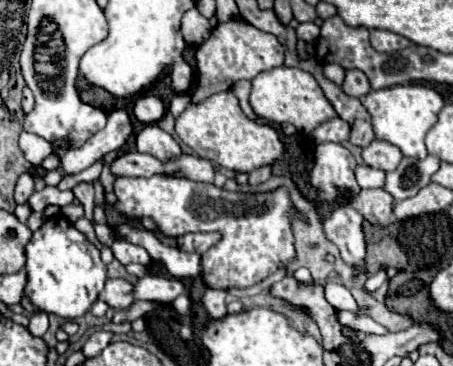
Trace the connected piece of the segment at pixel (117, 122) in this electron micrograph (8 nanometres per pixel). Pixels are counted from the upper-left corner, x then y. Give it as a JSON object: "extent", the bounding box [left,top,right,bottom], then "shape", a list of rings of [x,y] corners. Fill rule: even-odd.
{"extent":[60,110,132,174],"shape":[[[114,110],[108,114],[108,124],[90,136],[80,148],[70,148],[62,158],[60,164],[66,174],[78,174],[92,166],[94,162],[102,160],[104,154],[112,150],[120,150],[128,136],[132,134],[132,122],[126,110]]]}

